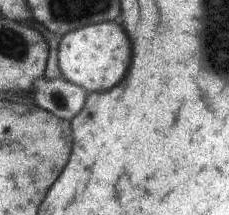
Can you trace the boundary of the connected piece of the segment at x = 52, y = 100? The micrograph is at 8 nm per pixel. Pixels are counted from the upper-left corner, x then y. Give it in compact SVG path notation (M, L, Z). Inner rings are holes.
M64 77L37 78L30 91L33 91L33 104L67 121L71 121L84 108L85 90Z

